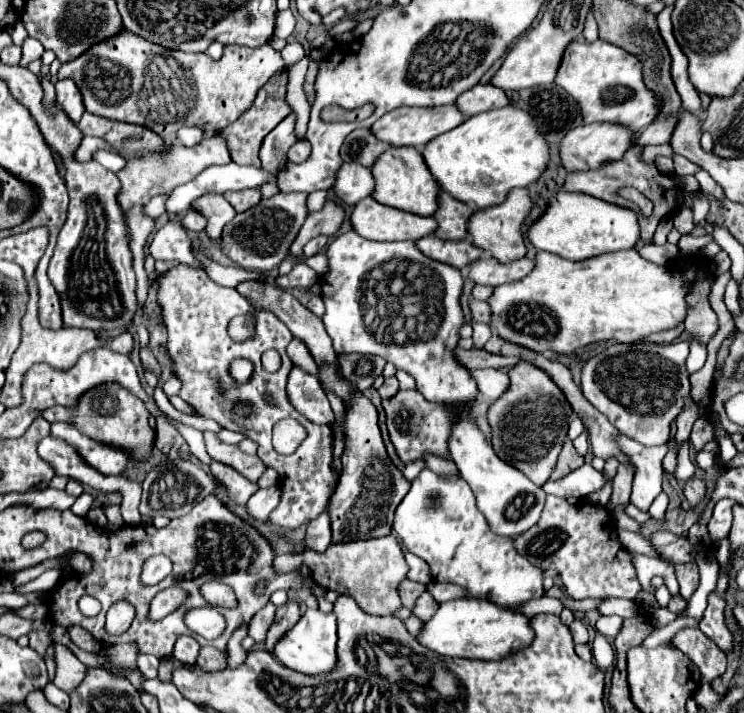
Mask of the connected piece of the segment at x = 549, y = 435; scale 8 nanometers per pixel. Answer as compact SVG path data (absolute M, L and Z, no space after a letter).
M521 361L509 371L509 377L509 391L505 391L505 395L501 395L501 399L497 399L489 409L493 449L505 463L523 471L535 485L541 487L555 469L573 409L567 403L563 391L543 369Z

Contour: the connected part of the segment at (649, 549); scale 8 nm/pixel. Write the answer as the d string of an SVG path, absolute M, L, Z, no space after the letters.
M619 529L619 539L621 539L621 545L633 553L643 553L643 555L649 555L649 557L655 557L655 559L663 559L657 549L653 549L653 543L649 543L649 539L641 537L639 533L631 533L631 531L625 531L625 529Z

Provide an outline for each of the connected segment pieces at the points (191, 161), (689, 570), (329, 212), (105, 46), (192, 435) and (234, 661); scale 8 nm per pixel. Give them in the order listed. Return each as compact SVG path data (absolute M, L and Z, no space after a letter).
M221 135L203 139L197 147L183 147L183 145L175 143L163 153L153 153L153 155L147 155L143 159L129 161L125 165L125 169L117 173L117 177L123 183L121 209L127 211L135 203L143 203L145 205L145 203L149 203L151 197L159 195L159 193L169 193L177 185L187 183L189 179L195 179L205 167L209 167L209 165L225 165L227 161L231 161L231 159L229 159L229 151L227 151L225 139Z
M667 561L667 563L671 563L675 567L677 579L683 585L681 595L683 595L683 599L689 601L689 597L699 587L699 567L697 567L697 563L673 563L673 561Z
M327 201L321 211L307 215L307 219L305 219L305 223L303 223L303 227L301 227L289 253L291 255L303 255L303 245L319 233L333 237L339 231L343 219L345 219L345 209L341 205L337 205L335 201Z
M123 27L117 35L111 35L101 43L95 43L93 47L89 47L89 51L81 53L77 59L63 63L57 77L73 79L77 83L79 91L83 93L87 111L113 121L143 125L161 137L169 137L175 135L181 127L199 127L207 133L223 131L227 125L239 119L241 111L245 111L245 107L253 103L259 87L267 83L267 79L279 69L285 69L285 63L279 51L275 51L269 43L255 49L241 45L227 45L223 57L215 61L205 53L185 53L149 43L147 39L133 35L129 29Z
M167 417L167 419L171 421L171 425L173 425L185 438L185 441L189 446L190 452L197 456L201 463L205 463L205 465L210 465L213 459L211 459L211 457L209 457L209 455L206 452L203 433L192 427L176 422L173 419L171 419L171 417Z
M243 627L241 631L233 633L233 639L229 641L229 659L227 659L227 667L235 669L239 665L243 665L243 661L247 659L247 651L243 649L241 641L247 637L247 629Z

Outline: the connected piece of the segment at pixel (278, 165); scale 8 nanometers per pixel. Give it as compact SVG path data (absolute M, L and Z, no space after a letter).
M289 113L285 121L281 121L265 139L261 145L261 163L263 169L277 175L285 163L287 163L287 151L297 143L295 135L295 113Z

